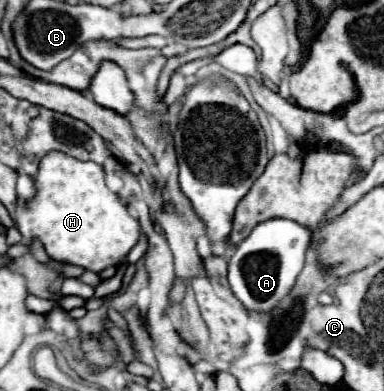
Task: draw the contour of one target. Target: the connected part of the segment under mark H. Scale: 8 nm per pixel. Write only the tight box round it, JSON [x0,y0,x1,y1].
[17,151,139,273]

